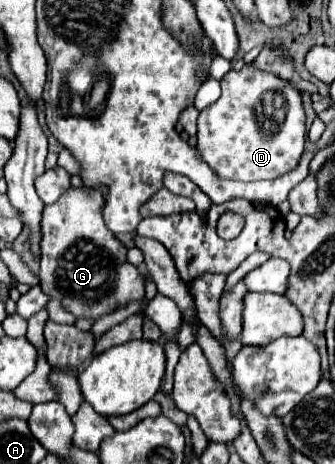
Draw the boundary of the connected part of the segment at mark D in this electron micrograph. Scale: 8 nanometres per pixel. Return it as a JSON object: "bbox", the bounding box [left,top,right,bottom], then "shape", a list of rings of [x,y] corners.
{"bbox":[197,64,305,182],"shape":[[[245,64],[243,70],[227,72],[221,78],[221,98],[201,110],[197,120],[197,154],[211,166],[219,178],[255,182],[255,180],[273,180],[281,174],[287,174],[299,166],[303,144],[305,144],[305,112],[301,106],[301,92],[295,90],[287,80],[275,78],[267,72],[255,70],[251,64]]]}

